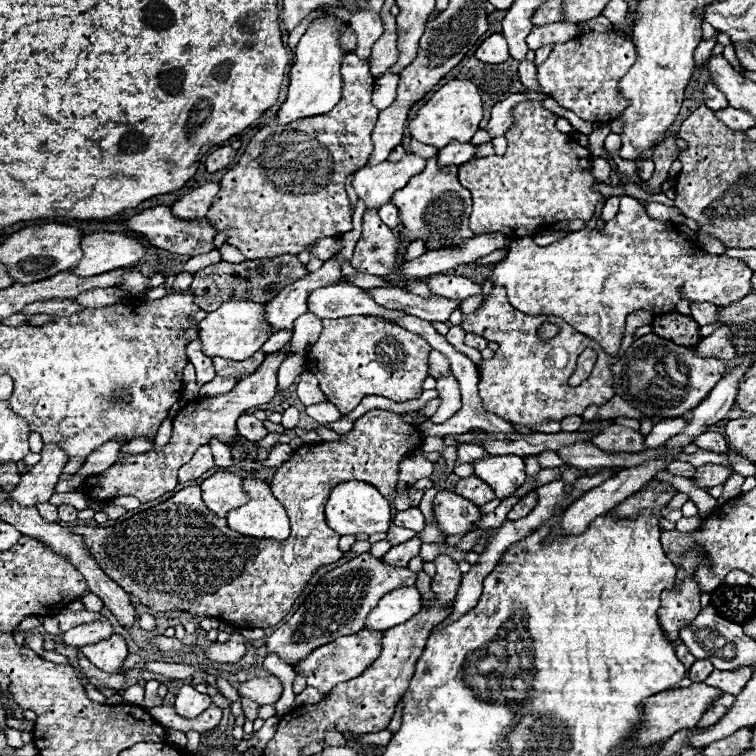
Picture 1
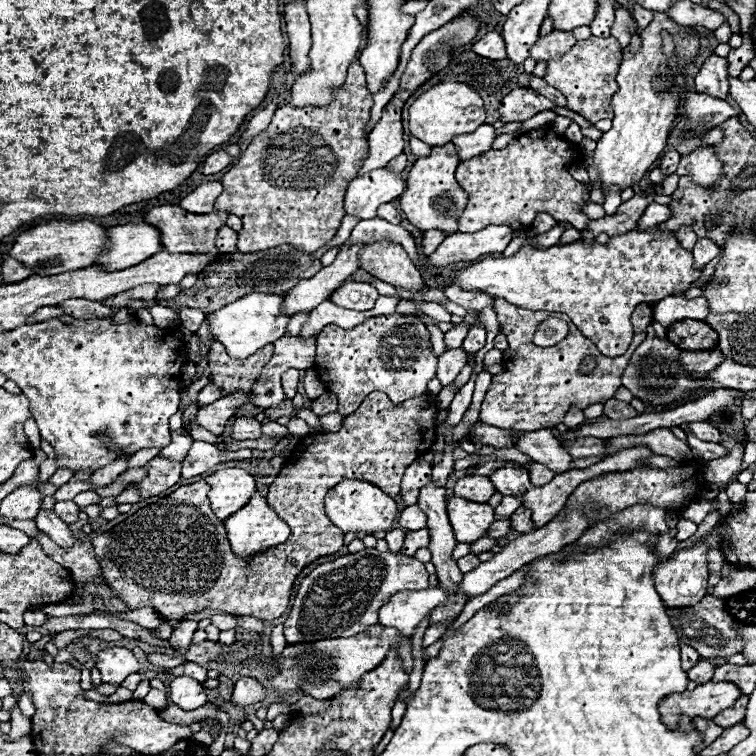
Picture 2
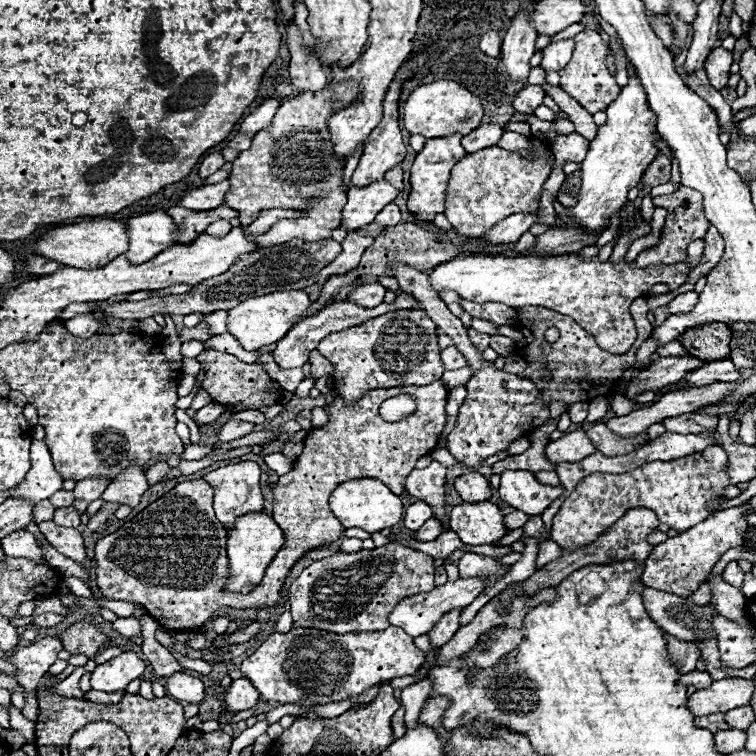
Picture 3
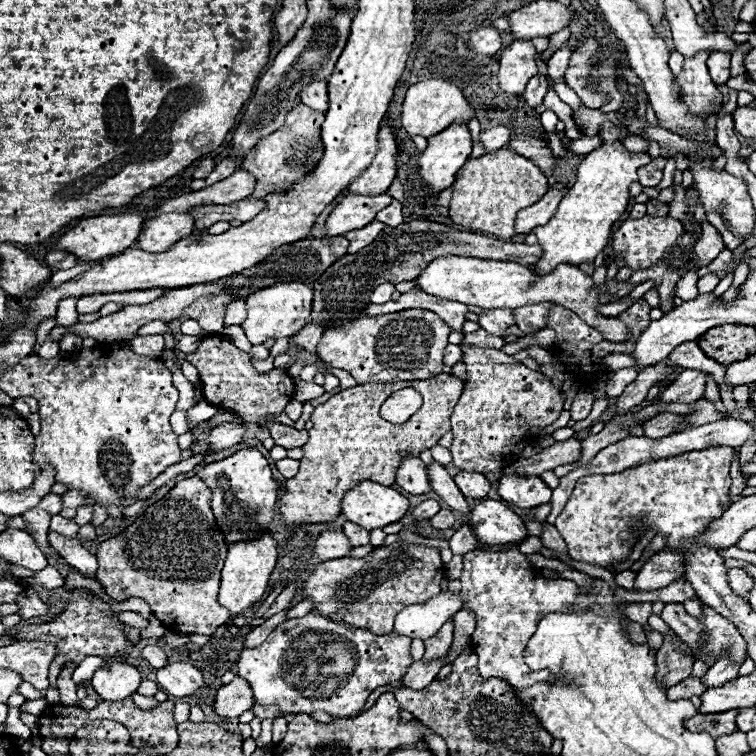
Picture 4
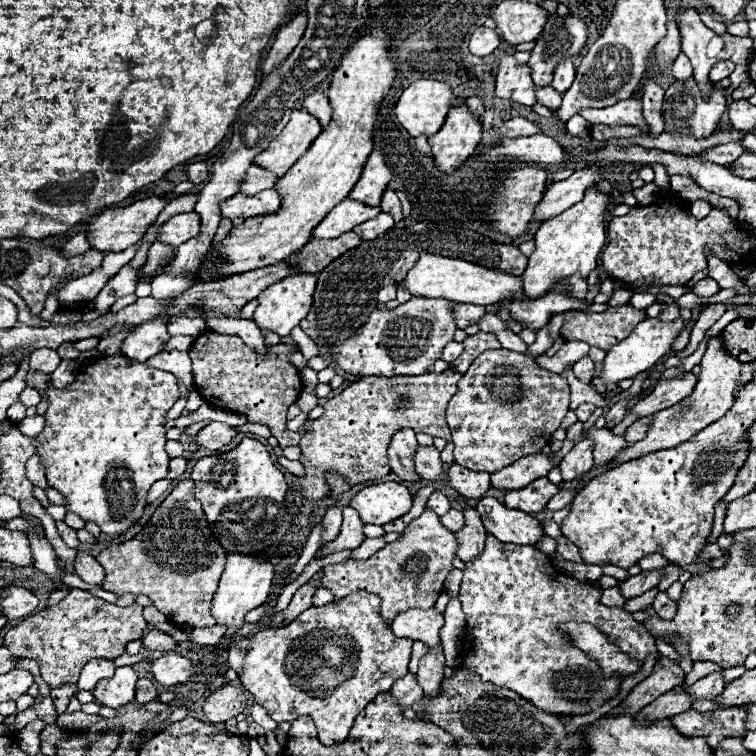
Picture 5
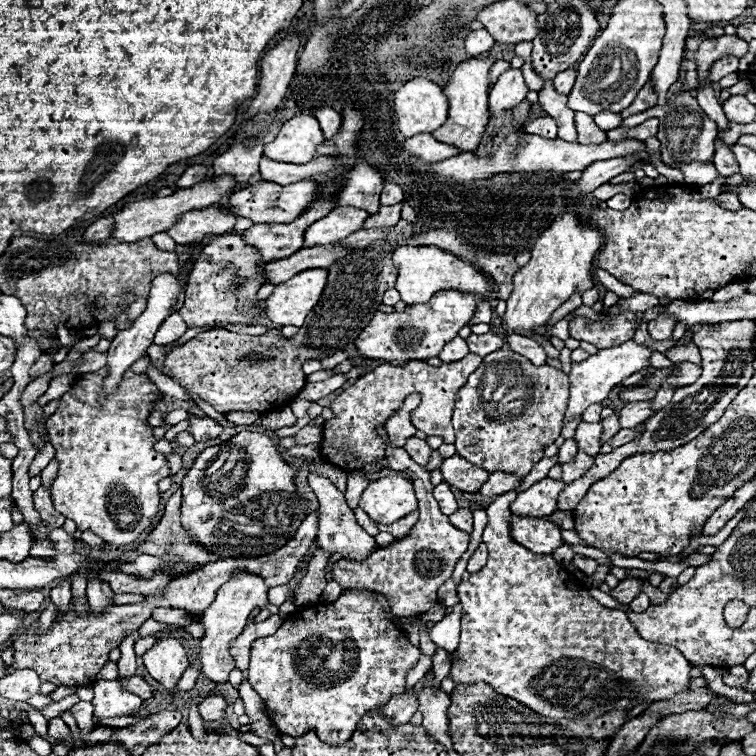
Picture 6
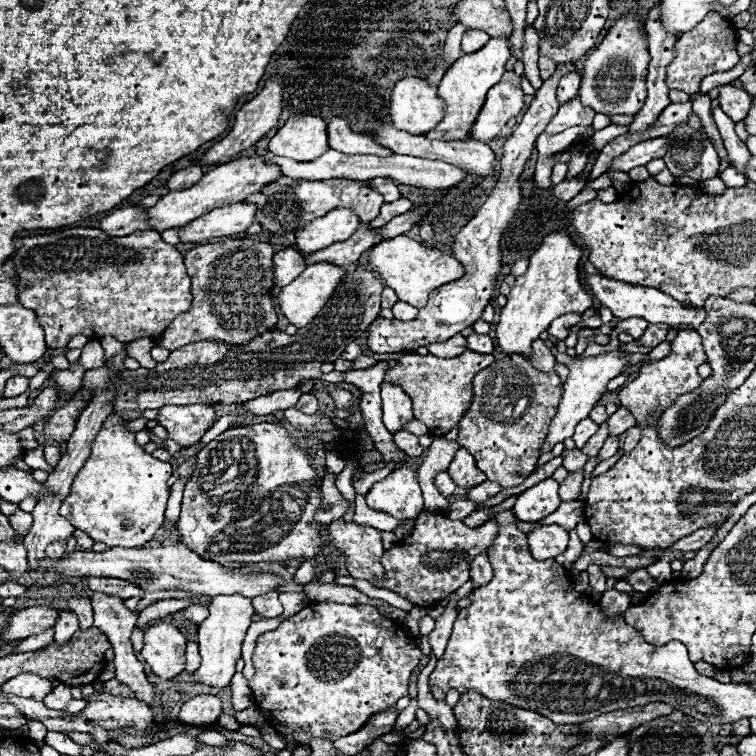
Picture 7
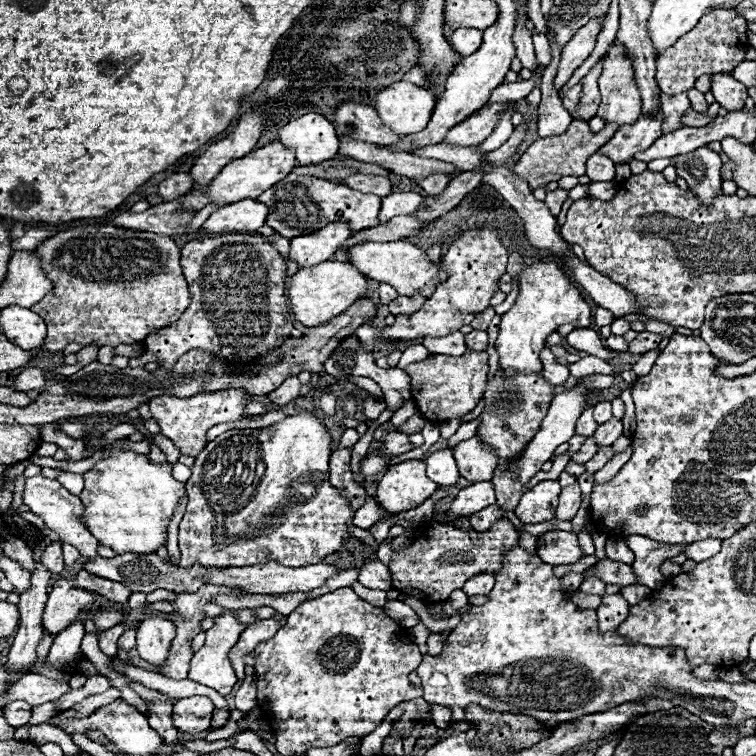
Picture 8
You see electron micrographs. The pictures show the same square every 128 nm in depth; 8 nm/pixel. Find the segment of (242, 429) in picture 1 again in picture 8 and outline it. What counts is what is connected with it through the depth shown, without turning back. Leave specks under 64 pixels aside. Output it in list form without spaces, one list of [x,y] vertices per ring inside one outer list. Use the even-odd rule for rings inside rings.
[[[226,388],[218,392],[202,392],[194,394],[188,398],[178,398],[178,396],[160,396],[150,400],[150,412],[152,418],[158,422],[160,432],[170,438],[176,448],[180,448],[182,454],[186,456],[198,456],[204,450],[206,442],[206,432],[222,422],[238,422],[246,418],[254,418],[246,414],[246,406],[252,402],[252,396],[244,388]]]

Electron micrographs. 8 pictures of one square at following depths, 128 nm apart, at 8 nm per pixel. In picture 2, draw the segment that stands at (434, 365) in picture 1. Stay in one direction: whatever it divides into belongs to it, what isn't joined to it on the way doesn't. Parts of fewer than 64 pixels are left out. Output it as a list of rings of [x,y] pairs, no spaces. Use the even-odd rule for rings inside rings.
[[[430,322],[430,324],[428,324],[428,330],[430,330],[430,336],[432,336],[434,354],[436,354],[436,356],[440,356],[440,354],[446,350],[446,344],[444,344],[444,332],[442,332],[434,322]]]

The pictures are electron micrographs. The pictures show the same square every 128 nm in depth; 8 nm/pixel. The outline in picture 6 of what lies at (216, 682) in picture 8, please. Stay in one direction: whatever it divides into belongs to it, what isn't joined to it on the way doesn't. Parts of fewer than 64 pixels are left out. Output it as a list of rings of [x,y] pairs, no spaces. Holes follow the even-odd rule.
[[[236,572],[226,584],[222,584],[216,592],[216,600],[202,612],[202,626],[204,636],[200,642],[200,660],[202,660],[202,674],[212,682],[224,684],[228,682],[230,670],[236,666],[234,658],[230,656],[230,642],[240,636],[246,626],[246,620],[254,608],[262,608],[268,600],[268,586],[264,578],[250,572]]]

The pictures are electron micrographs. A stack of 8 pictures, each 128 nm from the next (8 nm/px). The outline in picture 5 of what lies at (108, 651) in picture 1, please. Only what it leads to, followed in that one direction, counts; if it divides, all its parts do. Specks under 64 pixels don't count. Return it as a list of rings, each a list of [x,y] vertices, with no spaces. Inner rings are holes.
[[[120,666],[116,668],[116,674],[112,678],[100,680],[94,688],[96,704],[108,706],[108,708],[120,708],[124,704],[130,704],[136,700],[134,688],[136,688],[136,672],[132,666]]]

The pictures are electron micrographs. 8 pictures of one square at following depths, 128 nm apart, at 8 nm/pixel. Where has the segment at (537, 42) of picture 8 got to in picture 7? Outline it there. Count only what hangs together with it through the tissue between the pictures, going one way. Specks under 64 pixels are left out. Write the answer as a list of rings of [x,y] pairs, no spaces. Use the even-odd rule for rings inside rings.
[[[546,56],[538,58],[538,66],[540,66],[542,80],[548,80],[554,74],[554,70],[556,70],[556,62],[552,58],[546,58]]]

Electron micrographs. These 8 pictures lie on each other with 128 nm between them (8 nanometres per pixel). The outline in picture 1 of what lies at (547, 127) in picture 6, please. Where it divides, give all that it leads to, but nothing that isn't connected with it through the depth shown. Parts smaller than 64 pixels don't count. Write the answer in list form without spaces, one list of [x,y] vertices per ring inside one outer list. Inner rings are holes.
[[[454,140],[452,144],[448,144],[448,148],[442,148],[442,150],[438,152],[438,164],[440,164],[440,166],[448,166],[448,164],[460,166],[460,164],[466,164],[468,160],[474,158],[476,150],[478,150],[478,146],[474,146],[474,144],[470,144],[470,142],[462,144],[462,142]]]

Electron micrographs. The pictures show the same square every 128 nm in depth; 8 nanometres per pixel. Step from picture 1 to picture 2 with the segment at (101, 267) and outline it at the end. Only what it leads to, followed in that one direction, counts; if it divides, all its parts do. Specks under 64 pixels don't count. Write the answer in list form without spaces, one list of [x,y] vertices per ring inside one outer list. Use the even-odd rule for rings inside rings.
[[[148,222],[114,226],[108,230],[108,236],[110,248],[96,260],[96,266],[102,266],[106,270],[130,268],[162,250],[160,230]]]

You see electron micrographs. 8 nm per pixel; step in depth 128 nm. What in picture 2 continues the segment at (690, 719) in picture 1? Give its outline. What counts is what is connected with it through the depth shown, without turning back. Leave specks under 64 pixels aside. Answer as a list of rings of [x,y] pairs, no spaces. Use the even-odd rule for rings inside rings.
[[[706,682],[700,684],[692,692],[680,692],[674,696],[666,696],[660,704],[662,722],[668,728],[676,728],[680,714],[688,714],[690,718],[702,716],[702,718],[714,718],[720,710],[730,708],[740,696],[740,688],[736,684],[728,682]]]

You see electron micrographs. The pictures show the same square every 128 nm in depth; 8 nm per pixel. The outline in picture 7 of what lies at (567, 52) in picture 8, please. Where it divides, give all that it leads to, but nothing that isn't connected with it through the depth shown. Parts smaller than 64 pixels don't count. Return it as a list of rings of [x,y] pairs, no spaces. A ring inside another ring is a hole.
[[[564,62],[556,66],[556,72],[542,84],[542,88],[536,92],[534,102],[528,106],[526,114],[522,116],[522,122],[514,130],[514,134],[506,140],[504,154],[502,154],[502,170],[500,170],[500,182],[496,184],[494,192],[490,198],[482,204],[478,214],[456,234],[454,246],[452,246],[452,256],[464,266],[464,276],[456,282],[444,284],[436,288],[436,292],[430,294],[428,304],[420,308],[418,316],[410,322],[400,322],[400,320],[384,320],[378,316],[372,326],[368,328],[368,348],[376,354],[392,354],[392,352],[402,352],[402,350],[418,350],[420,346],[432,344],[432,342],[446,342],[448,338],[456,336],[464,328],[472,326],[484,312],[484,308],[490,304],[490,298],[494,294],[496,284],[500,282],[502,274],[502,250],[500,250],[500,238],[504,228],[510,224],[512,216],[516,214],[516,208],[520,206],[520,188],[518,188],[518,178],[524,170],[526,160],[532,154],[534,142],[538,134],[544,132],[548,126],[548,120],[556,116],[556,108],[560,108],[560,102],[556,100],[556,90],[558,90],[558,80],[560,76],[566,76],[568,72],[574,72],[580,62]]]

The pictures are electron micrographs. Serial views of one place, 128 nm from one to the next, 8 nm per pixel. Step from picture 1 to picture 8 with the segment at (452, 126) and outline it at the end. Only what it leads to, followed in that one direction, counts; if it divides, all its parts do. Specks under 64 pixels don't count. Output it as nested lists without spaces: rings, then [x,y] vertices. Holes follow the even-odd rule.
[[[394,82],[376,94],[376,110],[382,124],[396,134],[416,134],[424,130],[434,104],[430,90],[410,82]]]

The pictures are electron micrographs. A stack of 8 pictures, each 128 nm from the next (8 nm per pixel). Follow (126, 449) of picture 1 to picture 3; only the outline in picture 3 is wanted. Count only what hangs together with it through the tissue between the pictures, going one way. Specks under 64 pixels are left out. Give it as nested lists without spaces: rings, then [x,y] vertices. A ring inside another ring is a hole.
[[[86,478],[86,480],[78,482],[72,492],[74,492],[76,500],[84,500],[84,502],[90,504],[90,502],[94,502],[102,496],[106,486],[108,486],[106,478]]]

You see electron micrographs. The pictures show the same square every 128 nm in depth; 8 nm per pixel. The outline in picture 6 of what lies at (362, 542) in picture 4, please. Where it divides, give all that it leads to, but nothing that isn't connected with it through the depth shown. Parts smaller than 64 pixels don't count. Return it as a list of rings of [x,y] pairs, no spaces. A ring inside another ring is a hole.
[[[350,472],[348,474],[348,488],[346,488],[344,496],[346,496],[346,502],[348,502],[350,508],[356,508],[358,506],[360,496],[368,488],[368,484],[370,482],[368,482],[368,478],[366,478],[364,472]],[[316,550],[314,558],[308,564],[306,576],[302,578],[302,582],[294,590],[294,606],[308,606],[308,604],[316,604],[318,602],[318,596],[324,592],[324,588],[329,582],[324,571],[328,556],[330,556],[330,552]]]

